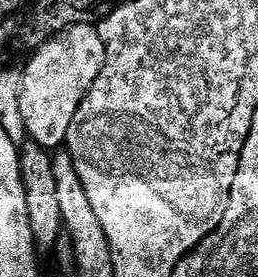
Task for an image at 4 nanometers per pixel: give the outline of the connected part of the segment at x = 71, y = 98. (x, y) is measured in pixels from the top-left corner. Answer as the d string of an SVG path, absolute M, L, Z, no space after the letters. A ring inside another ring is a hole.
M72 26L60 34L51 35L41 46L35 47L28 67L23 67L22 88L20 89L20 111L27 137L39 146L44 146L50 152L56 152L67 143L70 124L74 124L74 112L82 104L84 97L90 92L94 80L104 67L106 48L96 26Z

